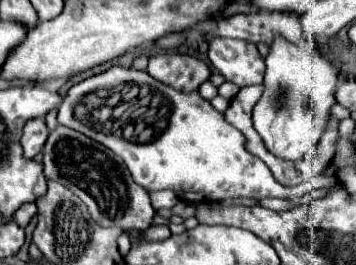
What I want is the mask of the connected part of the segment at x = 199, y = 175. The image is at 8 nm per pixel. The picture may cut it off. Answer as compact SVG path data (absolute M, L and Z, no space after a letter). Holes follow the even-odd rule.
M112 66L110 70L82 80L82 84L72 86L68 90L68 96L58 108L58 124L64 124L72 130L82 132L84 136L90 136L92 140L108 146L112 152L116 152L126 168L130 170L132 178L136 184L140 184L148 192L156 190L174 190L180 200L198 204L198 202L218 202L218 200L228 200L228 198L294 198L294 196L304 196L308 192L314 192L316 188L326 188L334 186L338 180L336 178L326 178L326 176L316 176L308 182L302 182L298 186L282 186L274 180L270 174L268 166L254 154L246 150L244 134L230 126L224 116L212 108L212 104L204 98L200 98L198 92L178 92L172 90L170 86L154 80L148 72L138 72L134 68L122 68L122 66ZM86 94L122 94L122 100L114 108L114 114L104 120L98 110L88 110L88 104L84 102Z

